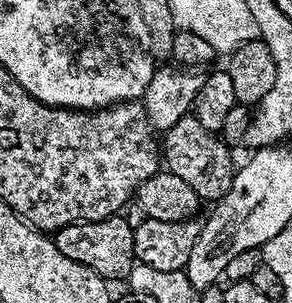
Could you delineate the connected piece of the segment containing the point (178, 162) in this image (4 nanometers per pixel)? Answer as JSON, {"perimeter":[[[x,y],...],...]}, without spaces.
{"perimeter":[[[194,115],[178,119],[177,123],[162,136],[161,157],[166,172],[185,179],[204,202],[219,201],[229,191],[235,178],[237,161],[231,158],[232,150],[222,136],[210,133]]]}

